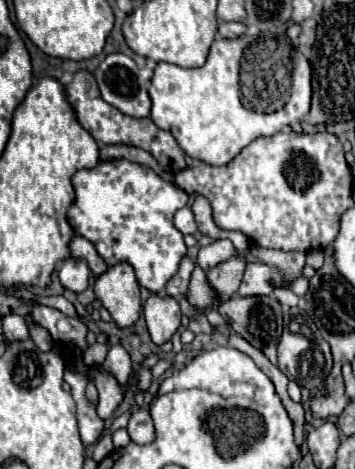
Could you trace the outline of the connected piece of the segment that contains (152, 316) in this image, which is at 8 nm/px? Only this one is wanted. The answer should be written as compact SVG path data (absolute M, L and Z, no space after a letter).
M151 295L143 305L147 329L155 345L163 345L181 325L181 311L175 297Z

